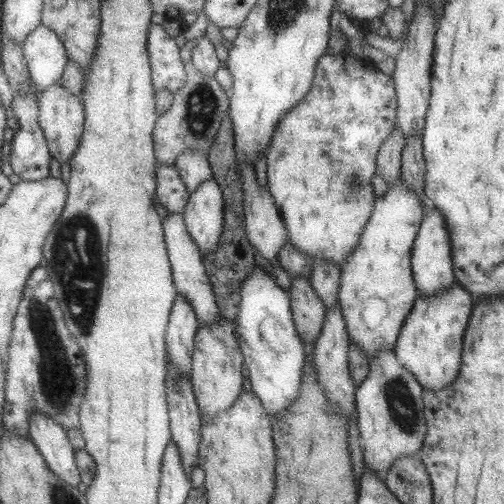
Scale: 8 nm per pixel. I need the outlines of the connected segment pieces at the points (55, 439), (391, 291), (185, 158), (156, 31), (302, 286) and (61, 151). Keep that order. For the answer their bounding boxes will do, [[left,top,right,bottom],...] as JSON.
[[32,410,81,487],[339,180,424,364],[175,150,213,195],[146,23,189,93],[288,276,326,343],[40,82,85,163]]

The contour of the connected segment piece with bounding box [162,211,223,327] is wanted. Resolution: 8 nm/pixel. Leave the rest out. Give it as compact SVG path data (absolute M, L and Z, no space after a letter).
M170 211L162 219L165 244L167 253L169 254L169 261L171 262L176 290L180 296L183 296L190 303L190 306L193 306L199 327L212 326L219 318L223 318L223 316L221 308L215 299L215 292L209 279L210 276L206 272L205 264L203 263L203 254L188 232L183 213Z

